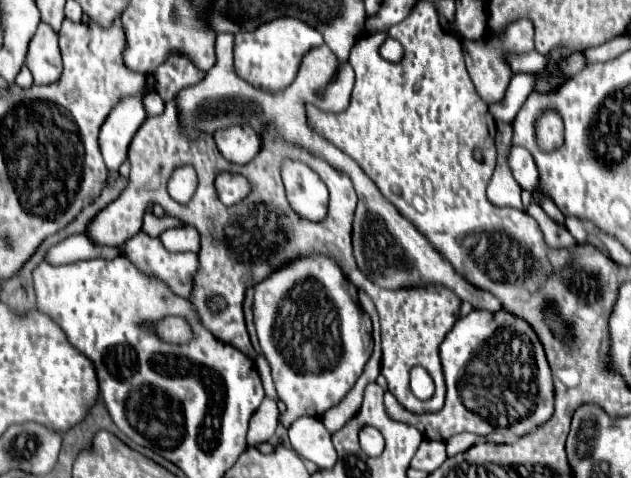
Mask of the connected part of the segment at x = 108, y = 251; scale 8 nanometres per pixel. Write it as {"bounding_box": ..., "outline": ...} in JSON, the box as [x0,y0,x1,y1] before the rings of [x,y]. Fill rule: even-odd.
{"bounding_box":[43,234,118,266],"outline":[[[72,234],[68,238],[64,238],[62,242],[66,242],[66,246],[54,246],[46,254],[43,262],[48,262],[52,266],[64,264],[72,264],[80,260],[91,260],[98,256],[106,256],[106,258],[114,258],[118,256],[116,248],[110,246],[96,246],[94,242],[90,242],[90,238],[86,234]]]}

